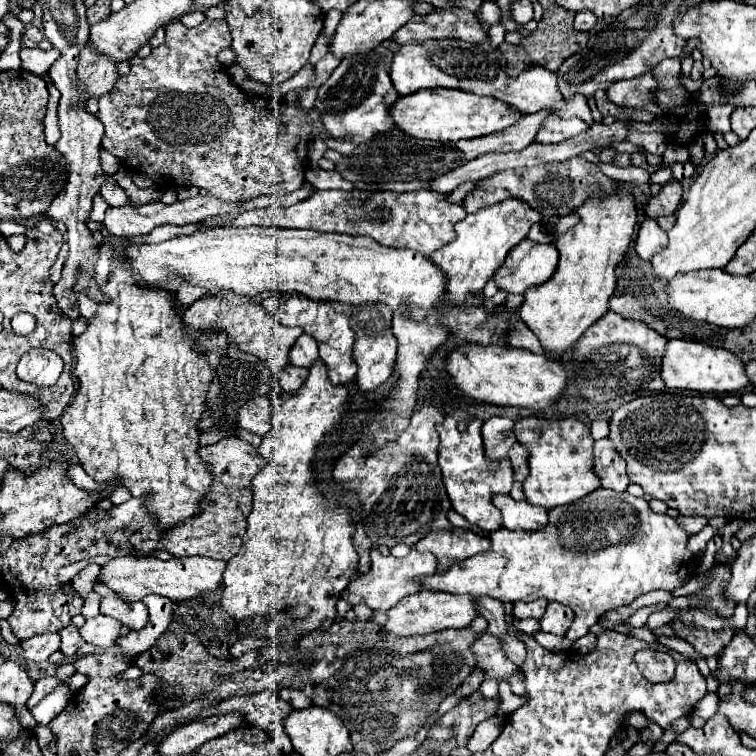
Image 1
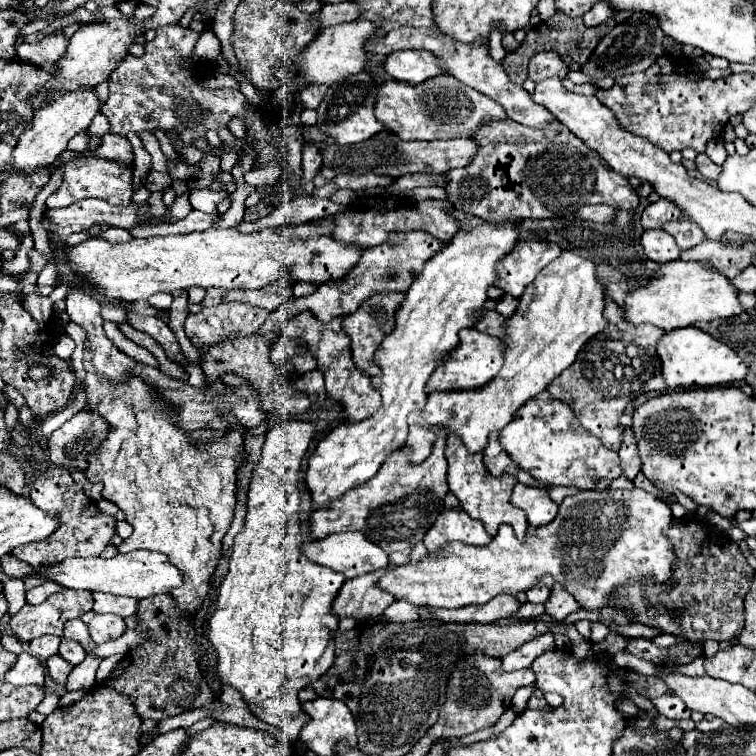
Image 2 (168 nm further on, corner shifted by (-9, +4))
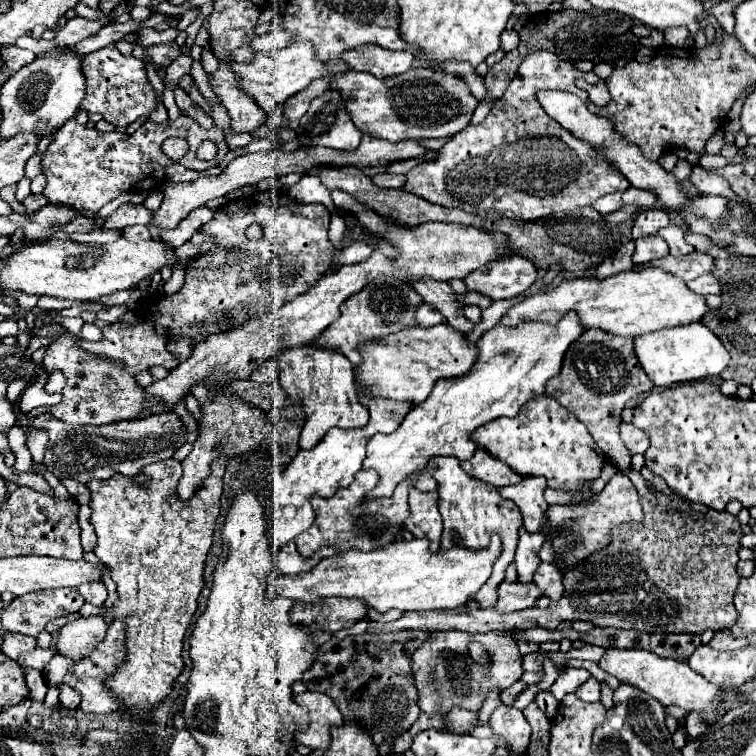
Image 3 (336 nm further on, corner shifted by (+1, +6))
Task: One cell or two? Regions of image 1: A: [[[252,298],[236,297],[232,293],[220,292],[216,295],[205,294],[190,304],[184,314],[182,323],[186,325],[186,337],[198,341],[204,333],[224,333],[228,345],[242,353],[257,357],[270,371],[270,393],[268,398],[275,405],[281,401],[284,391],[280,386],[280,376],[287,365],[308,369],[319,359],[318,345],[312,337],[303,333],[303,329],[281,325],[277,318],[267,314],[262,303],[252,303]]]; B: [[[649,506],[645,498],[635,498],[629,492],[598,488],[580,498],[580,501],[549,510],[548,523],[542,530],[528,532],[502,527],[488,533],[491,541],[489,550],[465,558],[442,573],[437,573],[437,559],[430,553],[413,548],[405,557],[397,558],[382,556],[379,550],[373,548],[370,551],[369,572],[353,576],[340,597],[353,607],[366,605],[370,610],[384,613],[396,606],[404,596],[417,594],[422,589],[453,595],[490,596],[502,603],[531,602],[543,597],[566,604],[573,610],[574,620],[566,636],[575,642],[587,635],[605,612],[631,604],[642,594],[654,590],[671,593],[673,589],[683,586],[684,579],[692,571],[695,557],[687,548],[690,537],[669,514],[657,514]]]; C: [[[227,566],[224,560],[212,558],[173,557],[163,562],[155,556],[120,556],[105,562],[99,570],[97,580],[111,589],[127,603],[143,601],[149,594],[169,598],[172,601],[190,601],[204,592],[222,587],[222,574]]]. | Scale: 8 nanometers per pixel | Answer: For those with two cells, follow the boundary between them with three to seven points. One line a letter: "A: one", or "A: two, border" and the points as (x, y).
A: two, border (304, 333), (292, 343), (289, 351), (290, 362)
B: two, border (436, 573), (422, 575), (416, 580), (422, 588)
C: one

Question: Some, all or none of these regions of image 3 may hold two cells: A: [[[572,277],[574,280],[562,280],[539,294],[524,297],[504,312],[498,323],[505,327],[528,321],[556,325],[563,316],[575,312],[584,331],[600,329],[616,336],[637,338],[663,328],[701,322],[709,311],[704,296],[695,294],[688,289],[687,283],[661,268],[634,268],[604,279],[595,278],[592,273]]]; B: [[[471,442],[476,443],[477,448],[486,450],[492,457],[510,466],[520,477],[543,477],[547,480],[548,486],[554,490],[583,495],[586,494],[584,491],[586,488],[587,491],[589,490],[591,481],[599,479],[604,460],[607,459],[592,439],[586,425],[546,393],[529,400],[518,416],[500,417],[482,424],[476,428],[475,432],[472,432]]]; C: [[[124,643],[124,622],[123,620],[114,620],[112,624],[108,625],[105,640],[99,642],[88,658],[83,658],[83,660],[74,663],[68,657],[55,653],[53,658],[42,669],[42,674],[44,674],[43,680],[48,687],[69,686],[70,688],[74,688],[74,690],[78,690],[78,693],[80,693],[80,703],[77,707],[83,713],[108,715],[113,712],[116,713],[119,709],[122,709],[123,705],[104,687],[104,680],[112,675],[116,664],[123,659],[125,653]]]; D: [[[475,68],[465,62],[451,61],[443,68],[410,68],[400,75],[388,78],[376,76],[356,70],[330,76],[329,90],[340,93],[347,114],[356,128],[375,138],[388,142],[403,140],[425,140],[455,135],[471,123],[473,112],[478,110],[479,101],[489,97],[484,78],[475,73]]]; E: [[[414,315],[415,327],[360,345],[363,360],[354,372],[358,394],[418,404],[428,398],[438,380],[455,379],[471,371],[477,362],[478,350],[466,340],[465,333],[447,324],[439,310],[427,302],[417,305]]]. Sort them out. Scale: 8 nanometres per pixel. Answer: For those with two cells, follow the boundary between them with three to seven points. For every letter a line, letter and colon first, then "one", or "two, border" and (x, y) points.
A: one
B: one
C: two, border (74, 663), (65, 674), (57, 685)
D: two, border (442, 68), (447, 72), (456, 72), (465, 81), (471, 93), (479, 100)
E: two, border (445, 322), (427, 327), (416, 326)

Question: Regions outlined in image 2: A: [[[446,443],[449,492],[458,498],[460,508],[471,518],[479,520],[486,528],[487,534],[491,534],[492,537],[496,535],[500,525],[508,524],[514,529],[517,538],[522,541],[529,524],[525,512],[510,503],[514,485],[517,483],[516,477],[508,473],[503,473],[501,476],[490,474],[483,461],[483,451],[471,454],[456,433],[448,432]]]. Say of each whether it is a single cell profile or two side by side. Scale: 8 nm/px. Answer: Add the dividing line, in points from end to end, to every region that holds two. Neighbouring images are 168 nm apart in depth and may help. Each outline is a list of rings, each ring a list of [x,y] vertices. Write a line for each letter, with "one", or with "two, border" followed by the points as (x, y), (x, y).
A: one

